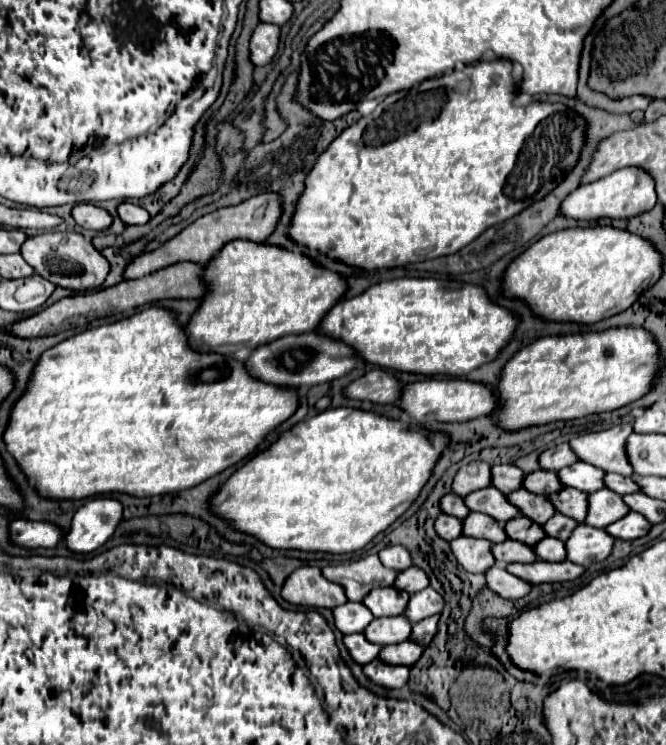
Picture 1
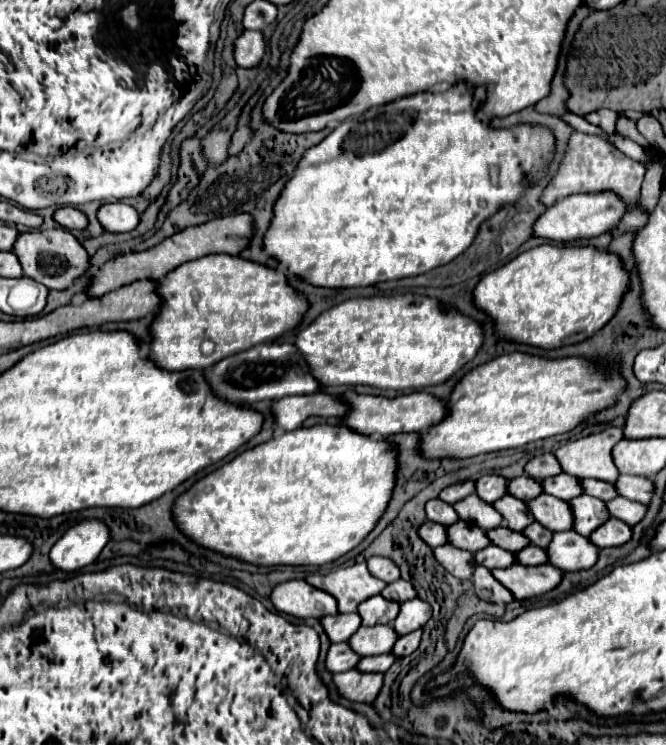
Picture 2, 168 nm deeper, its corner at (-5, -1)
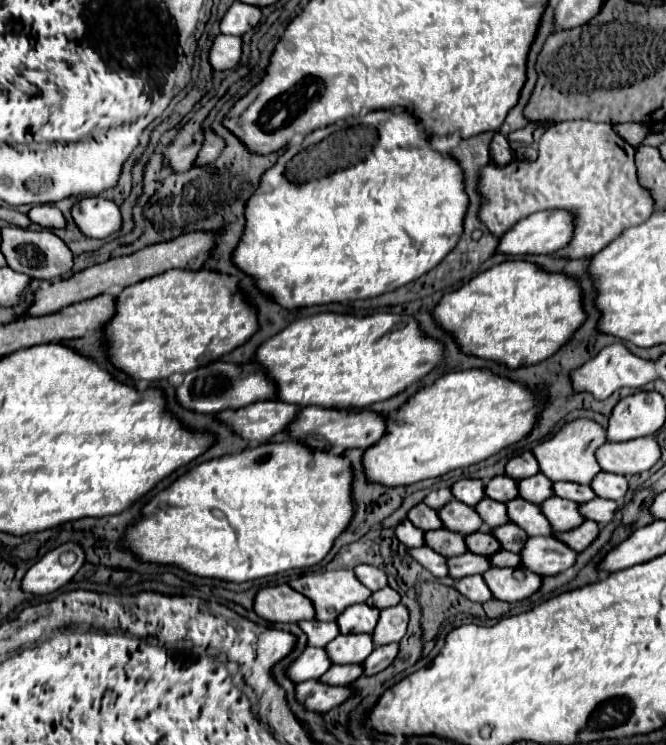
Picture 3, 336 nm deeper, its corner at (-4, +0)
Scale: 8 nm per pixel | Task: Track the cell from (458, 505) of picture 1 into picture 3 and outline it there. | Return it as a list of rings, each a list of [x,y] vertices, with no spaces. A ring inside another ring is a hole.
[[[423,502],[417,504],[417,506],[413,506],[413,508],[407,512],[407,520],[411,520],[413,526],[417,526],[417,528],[421,528],[421,530],[425,530],[425,532],[427,532],[427,530],[437,530],[437,528],[443,526],[441,520],[439,520],[439,516],[437,516],[437,512],[435,512],[433,508],[425,506]]]

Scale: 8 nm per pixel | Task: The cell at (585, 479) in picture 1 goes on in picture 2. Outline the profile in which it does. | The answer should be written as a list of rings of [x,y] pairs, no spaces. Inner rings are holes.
[[[566,473],[544,479],[542,487],[544,487],[544,493],[550,493],[550,495],[560,497],[564,501],[580,497],[584,493],[584,489],[580,489],[580,479],[578,477],[568,477]]]

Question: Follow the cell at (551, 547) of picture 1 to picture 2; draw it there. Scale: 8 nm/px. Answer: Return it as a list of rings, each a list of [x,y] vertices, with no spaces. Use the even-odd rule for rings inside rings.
[[[528,545],[516,553],[516,559],[522,565],[542,565],[548,563],[548,551],[540,549],[538,545]]]

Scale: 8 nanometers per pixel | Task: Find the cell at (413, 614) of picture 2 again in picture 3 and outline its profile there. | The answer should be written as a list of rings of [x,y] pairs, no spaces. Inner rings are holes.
[[[401,604],[381,610],[379,624],[375,626],[375,632],[371,632],[373,644],[385,646],[385,644],[391,644],[391,642],[399,642],[405,634],[407,622],[409,622],[409,612]]]

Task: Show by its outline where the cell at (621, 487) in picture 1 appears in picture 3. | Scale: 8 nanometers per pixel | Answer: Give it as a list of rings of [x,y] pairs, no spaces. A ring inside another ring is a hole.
[[[553,484],[553,494],[559,496],[559,498],[567,498],[567,500],[573,500],[577,504],[581,502],[589,502],[595,498],[595,492],[591,492],[589,486],[583,486],[583,484]]]

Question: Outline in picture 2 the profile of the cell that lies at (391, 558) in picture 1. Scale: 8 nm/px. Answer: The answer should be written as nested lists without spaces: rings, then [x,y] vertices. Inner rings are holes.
[[[370,557],[368,559],[368,569],[374,577],[378,577],[386,583],[392,583],[392,581],[400,579],[400,569],[390,557]]]

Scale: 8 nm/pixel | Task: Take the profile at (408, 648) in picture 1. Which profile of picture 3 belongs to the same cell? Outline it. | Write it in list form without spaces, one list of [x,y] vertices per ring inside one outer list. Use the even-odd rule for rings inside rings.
[[[351,664],[351,666],[331,666],[329,672],[325,672],[319,682],[323,684],[331,684],[331,686],[349,686],[351,682],[355,682],[359,676],[363,674],[363,666],[359,664]]]

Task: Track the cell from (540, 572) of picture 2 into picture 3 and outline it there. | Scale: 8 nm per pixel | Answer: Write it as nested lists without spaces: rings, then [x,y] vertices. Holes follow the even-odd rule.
[[[489,568],[483,572],[483,580],[493,592],[493,598],[503,602],[519,602],[529,598],[541,588],[541,576],[535,576],[527,568]]]

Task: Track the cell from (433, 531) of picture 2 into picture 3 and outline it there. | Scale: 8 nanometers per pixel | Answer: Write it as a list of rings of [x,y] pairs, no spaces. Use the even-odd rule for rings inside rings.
[[[403,520],[395,526],[395,536],[401,544],[405,544],[407,548],[417,548],[423,546],[423,530],[415,528],[413,524],[409,524],[409,520]]]

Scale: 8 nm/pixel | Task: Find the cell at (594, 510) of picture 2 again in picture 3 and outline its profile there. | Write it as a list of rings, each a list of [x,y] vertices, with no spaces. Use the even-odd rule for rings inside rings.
[[[551,496],[539,508],[543,508],[543,514],[551,520],[551,528],[555,528],[555,532],[569,532],[585,522],[577,510],[577,504],[571,500]]]

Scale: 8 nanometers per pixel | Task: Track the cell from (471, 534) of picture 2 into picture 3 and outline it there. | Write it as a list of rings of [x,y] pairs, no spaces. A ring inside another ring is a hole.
[[[445,528],[425,532],[423,538],[425,538],[425,546],[429,546],[431,550],[439,552],[439,554],[445,556],[445,558],[459,556],[459,554],[467,552],[467,546],[465,546],[463,536],[457,534],[457,532],[449,532],[449,530],[445,530]]]

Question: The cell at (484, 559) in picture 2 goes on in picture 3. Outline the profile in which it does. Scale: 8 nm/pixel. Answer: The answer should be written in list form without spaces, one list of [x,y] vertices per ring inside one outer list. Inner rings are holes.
[[[465,552],[461,556],[449,558],[447,560],[447,568],[449,568],[449,578],[459,580],[463,576],[483,574],[487,568],[491,568],[491,564],[489,564],[489,558],[487,556],[479,556],[479,554]]]

